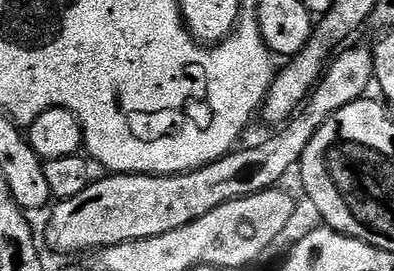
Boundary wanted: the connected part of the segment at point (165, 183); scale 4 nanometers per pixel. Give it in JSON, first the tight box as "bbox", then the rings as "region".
{"bbox":[43,48,374,254],"region":[[[345,48],[340,51],[328,63],[327,69],[321,75],[320,81],[313,88],[312,94],[300,107],[298,113],[294,114],[278,134],[270,136],[266,142],[258,144],[254,150],[234,149],[217,162],[210,166],[204,166],[201,170],[193,170],[189,174],[109,174],[101,176],[98,180],[90,181],[79,196],[58,201],[49,210],[50,223],[47,224],[43,235],[43,242],[53,250],[61,254],[81,254],[84,250],[96,252],[124,242],[143,240],[151,236],[163,236],[163,232],[175,232],[175,228],[183,228],[183,224],[191,224],[191,220],[199,220],[199,216],[207,216],[211,208],[219,208],[219,204],[230,202],[236,198],[246,198],[252,194],[258,194],[264,190],[272,190],[285,178],[289,169],[296,167],[301,161],[307,144],[311,144],[311,136],[323,128],[323,124],[332,114],[339,112],[339,108],[347,108],[355,100],[366,97],[368,86],[374,85],[373,77],[373,52],[372,49],[349,50]]]}

